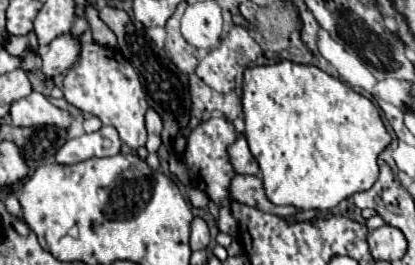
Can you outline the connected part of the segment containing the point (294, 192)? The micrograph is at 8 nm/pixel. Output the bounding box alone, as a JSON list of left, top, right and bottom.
[242,60,391,210]

